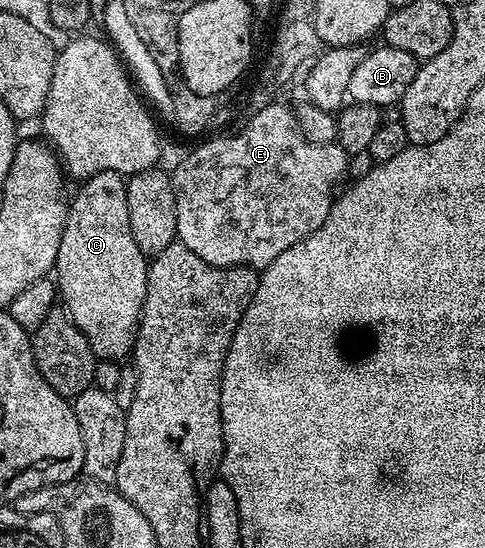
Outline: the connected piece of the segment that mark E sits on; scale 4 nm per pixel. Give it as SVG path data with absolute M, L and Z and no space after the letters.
M270 102L265 107L256 109L252 114L254 116L246 122L242 132L237 132L234 136L221 136L218 140L209 140L206 144L199 145L194 152L186 151L181 157L181 165L172 169L171 172L175 210L177 211L177 240L183 246L187 246L187 250L191 250L191 254L199 254L199 258L203 258L203 262L216 268L240 266L260 270L269 264L274 264L276 260L281 258L283 250L295 246L295 242L307 238L312 232L319 230L319 226L323 226L323 222L327 222L327 214L335 199L333 187L336 186L337 179L345 172L347 154L341 149L341 145L336 142L332 144L311 142L297 127L297 118L292 107L288 108L285 104Z

